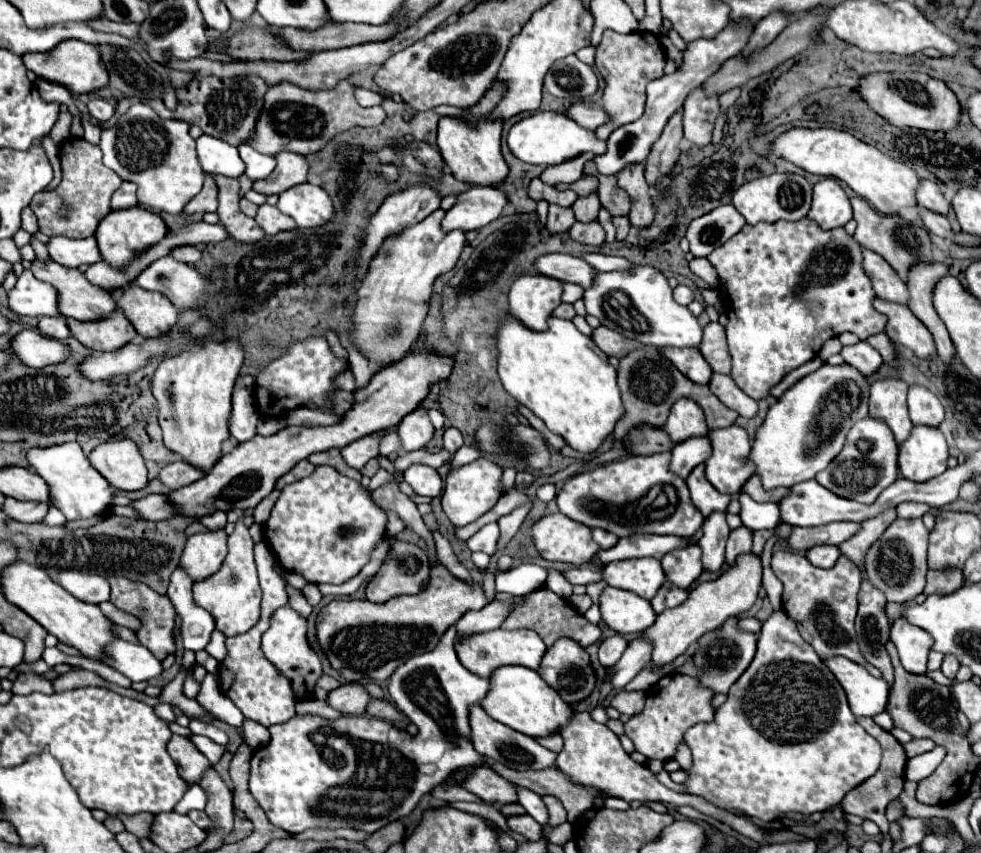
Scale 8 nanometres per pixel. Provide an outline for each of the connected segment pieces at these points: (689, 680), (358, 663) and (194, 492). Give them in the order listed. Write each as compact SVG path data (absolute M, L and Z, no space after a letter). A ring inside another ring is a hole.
M671 673L661 677L655 685L651 685L647 691L645 709L631 717L625 723L625 733L635 743L635 749L643 753L647 759L659 759L669 761L677 753L677 747L685 743L685 731L701 721L711 721L715 715L715 709L711 705L713 691L703 687L697 677Z
M437 563L431 571L431 583L419 595L393 597L381 605L367 599L331 601L317 615L317 641L345 683L361 679L385 681L407 659L431 651L447 627L455 625L465 611L481 609L487 603L481 585L467 585Z
M409 353L391 367L383 367L373 373L371 381L365 387L355 389L353 407L341 417L339 423L327 427L291 425L271 437L255 435L251 441L239 443L229 455L223 455L203 479L183 489L171 491L173 501L179 503L179 513L197 519L217 509L255 509L257 503L273 491L275 481L289 469L293 469L295 463L307 459L311 453L341 449L353 439L371 435L381 429L397 427L399 421L425 399L425 395L429 393L429 385L445 379L451 373L451 363L453 359L449 357L439 357L431 353Z

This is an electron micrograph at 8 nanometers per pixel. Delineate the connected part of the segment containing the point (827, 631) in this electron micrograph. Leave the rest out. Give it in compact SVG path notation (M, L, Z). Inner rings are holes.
M781 547L773 553L771 569L785 587L783 611L797 623L799 633L803 635L803 639L807 639L807 643L813 645L819 657L841 655L863 665L871 675L881 677L881 671L871 663L867 663L867 659L859 651L855 615L857 615L857 591L859 591L861 575L851 561L847 561L841 555L831 569L817 569L805 559L803 553Z

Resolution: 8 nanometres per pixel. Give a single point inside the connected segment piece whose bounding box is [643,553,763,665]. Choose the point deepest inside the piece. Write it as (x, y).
(709, 605)

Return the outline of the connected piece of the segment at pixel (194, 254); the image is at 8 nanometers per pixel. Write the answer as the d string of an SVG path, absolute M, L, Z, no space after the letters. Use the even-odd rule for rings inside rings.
M189 245L189 247L175 247L175 249L171 249L169 255L173 259L185 261L185 263L195 263L197 259L201 259L201 251L197 251L193 245Z

